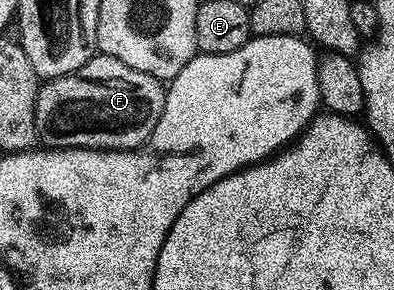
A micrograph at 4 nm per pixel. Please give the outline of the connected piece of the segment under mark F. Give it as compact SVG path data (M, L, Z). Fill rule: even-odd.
M96 53L81 69L40 85L35 105L35 132L38 141L53 150L136 150L146 142L153 128L157 128L166 99L167 92L160 79L137 72L137 68L129 68L129 64L121 64L113 56Z

